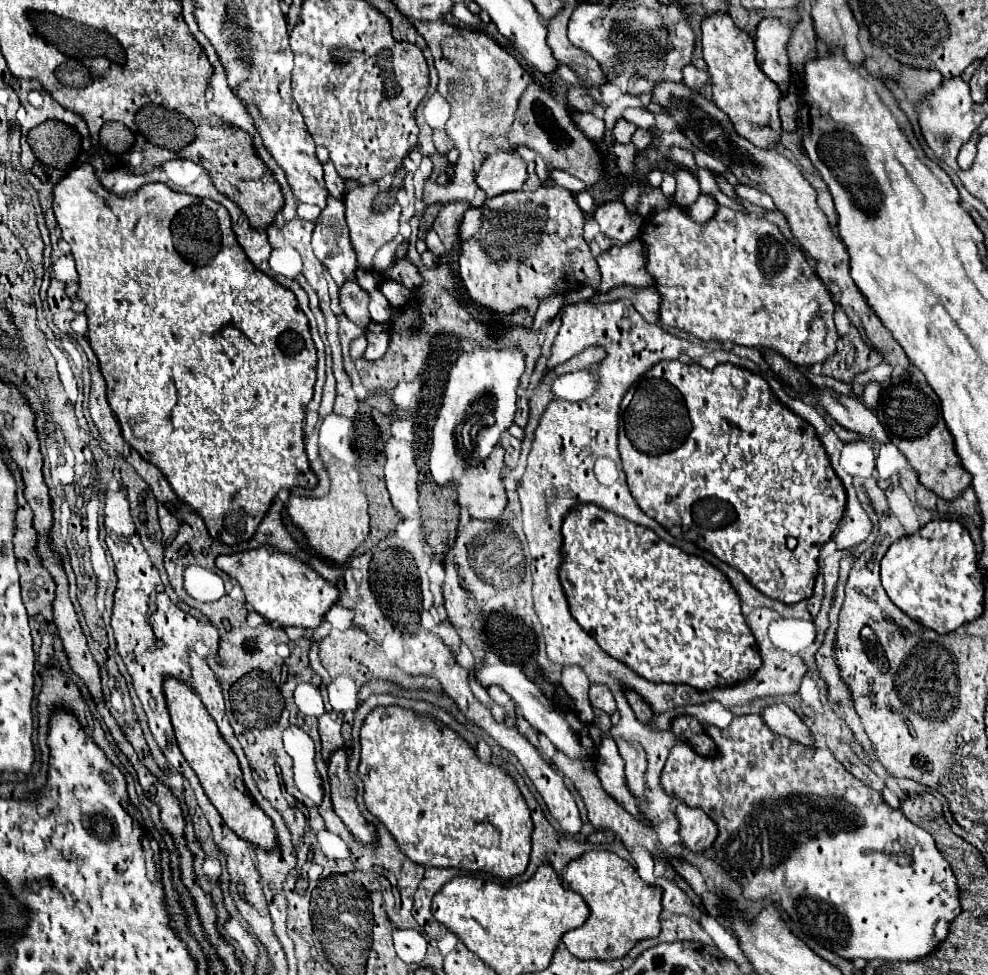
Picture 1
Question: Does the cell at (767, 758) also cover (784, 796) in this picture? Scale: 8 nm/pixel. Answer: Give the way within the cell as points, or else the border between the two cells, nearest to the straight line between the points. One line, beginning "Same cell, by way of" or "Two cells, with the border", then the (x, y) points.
Same cell, by way of (775, 777)

